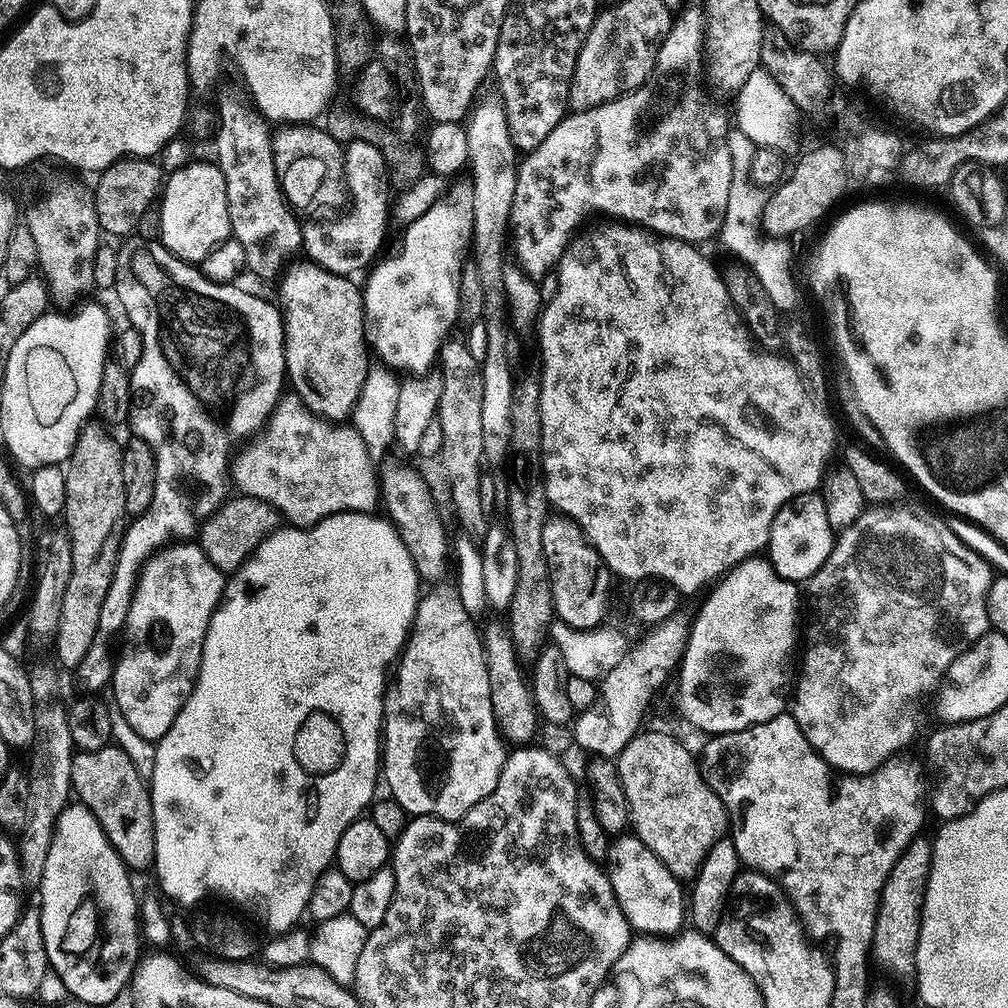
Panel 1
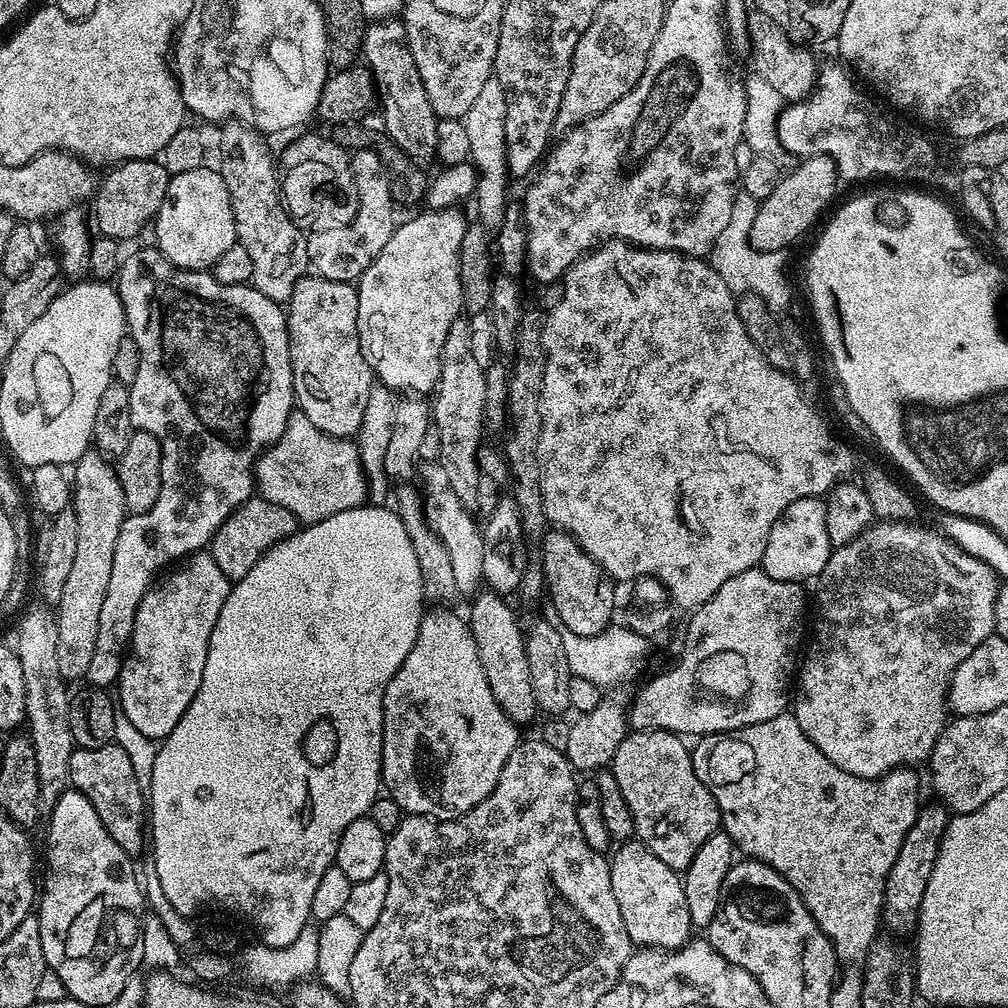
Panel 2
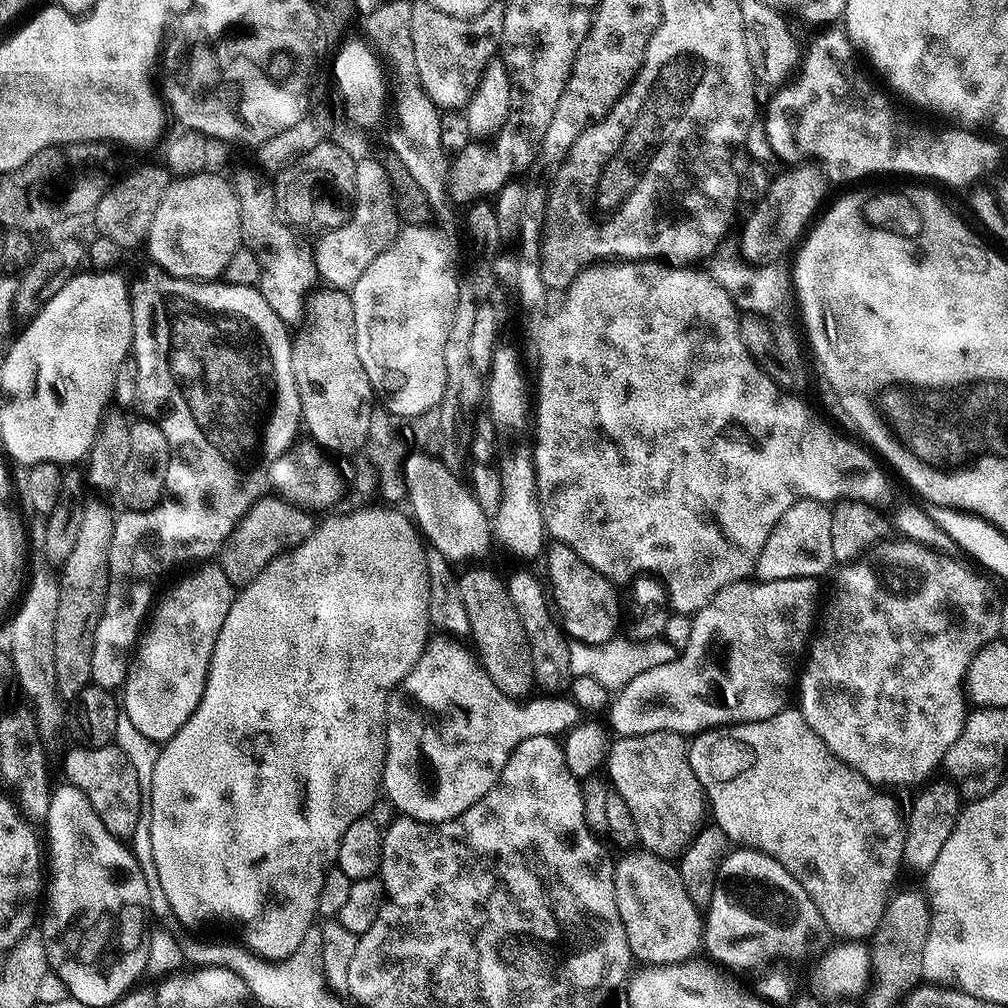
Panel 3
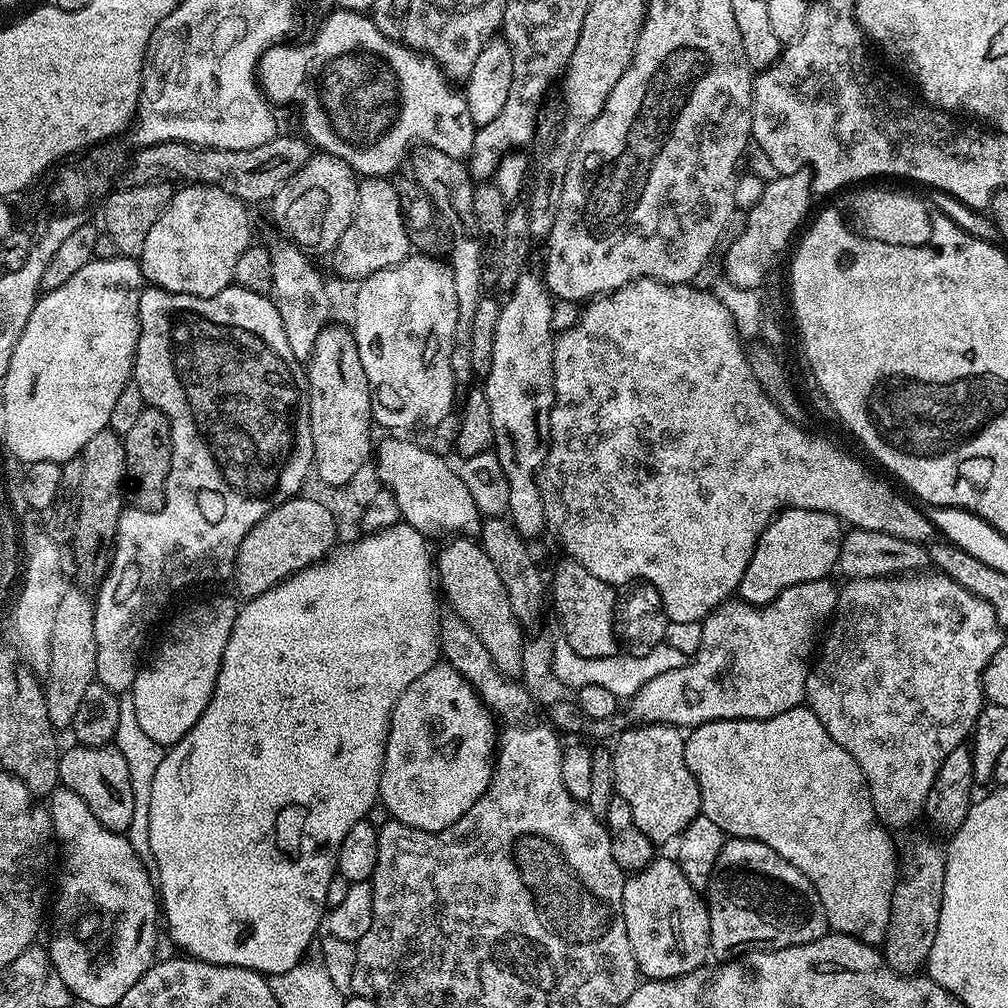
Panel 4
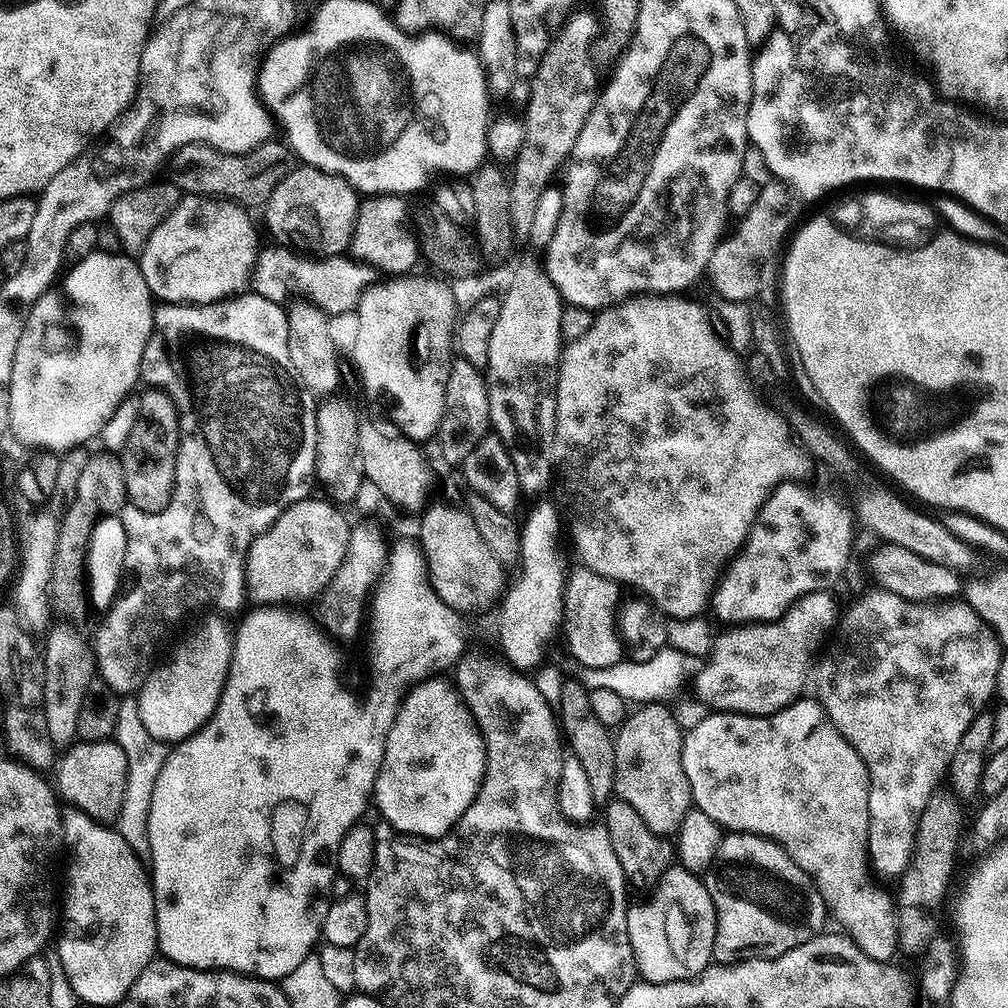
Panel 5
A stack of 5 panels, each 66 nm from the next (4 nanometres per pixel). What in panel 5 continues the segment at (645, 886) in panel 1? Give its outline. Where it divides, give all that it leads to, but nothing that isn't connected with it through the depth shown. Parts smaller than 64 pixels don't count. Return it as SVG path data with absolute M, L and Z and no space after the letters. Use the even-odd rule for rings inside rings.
M672 862L645 896L648 897L637 904L636 901L629 903L626 914L626 930L630 934L639 979L650 984L665 984L700 976L713 963L716 933L714 902L703 879L678 862Z

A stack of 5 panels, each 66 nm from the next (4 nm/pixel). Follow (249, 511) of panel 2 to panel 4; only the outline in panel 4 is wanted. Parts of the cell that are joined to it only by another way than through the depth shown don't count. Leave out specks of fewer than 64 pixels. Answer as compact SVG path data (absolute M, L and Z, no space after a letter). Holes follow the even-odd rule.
M301 494L282 502L277 508L270 510L266 518L255 524L246 538L242 538L234 573L235 591L241 597L261 596L275 584L281 584L288 576L318 563L337 547L336 520L332 517L331 510L322 501L307 500L306 496Z

